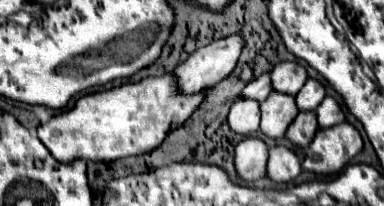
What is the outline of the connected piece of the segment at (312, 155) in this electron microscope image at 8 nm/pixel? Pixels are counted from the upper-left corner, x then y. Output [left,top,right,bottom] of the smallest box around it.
[302,122,362,174]

